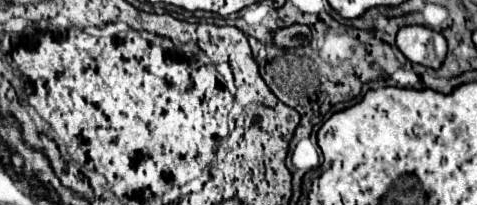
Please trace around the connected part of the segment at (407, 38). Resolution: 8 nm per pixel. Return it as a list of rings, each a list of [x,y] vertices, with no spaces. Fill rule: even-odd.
[[[405,25],[397,31],[395,39],[399,51],[413,63],[437,69],[447,53],[447,41],[439,31],[423,25]]]

